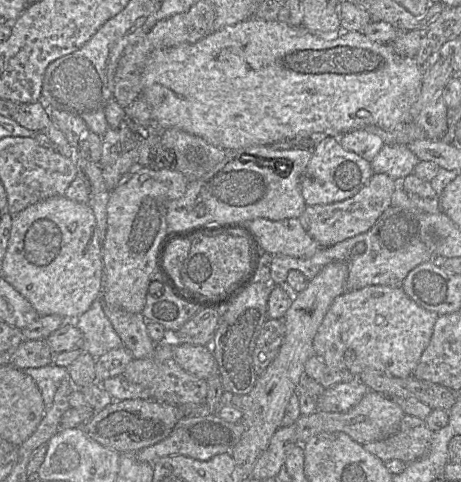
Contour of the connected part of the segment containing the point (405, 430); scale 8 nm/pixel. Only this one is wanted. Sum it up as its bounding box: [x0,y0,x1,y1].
[363,414,432,464]

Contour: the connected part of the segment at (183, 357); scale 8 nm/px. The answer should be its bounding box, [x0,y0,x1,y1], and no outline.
[174,344,218,379]

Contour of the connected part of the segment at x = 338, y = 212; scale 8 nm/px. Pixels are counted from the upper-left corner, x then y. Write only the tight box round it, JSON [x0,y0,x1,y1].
[298,173,397,247]

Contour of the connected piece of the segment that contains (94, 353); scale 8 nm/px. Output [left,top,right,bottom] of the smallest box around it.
[73,299,124,360]

